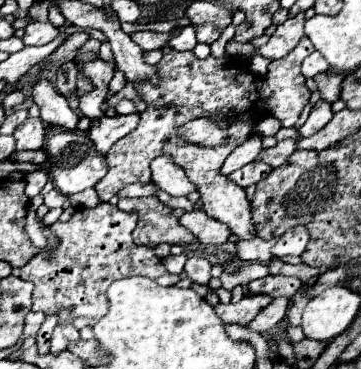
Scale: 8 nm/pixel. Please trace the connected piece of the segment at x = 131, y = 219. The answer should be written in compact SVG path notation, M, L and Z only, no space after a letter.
M101 202L95 208L77 208L77 212L67 222L51 224L51 232L59 238L51 256L37 254L21 268L21 278L35 284L33 288L33 310L47 316L55 314L59 326L75 326L77 330L85 326L95 326L105 314L105 290L113 280L127 276L149 276L161 286L171 286L179 282L179 276L169 274L155 256L153 248L137 246L131 232L137 224L137 214L127 214Z

